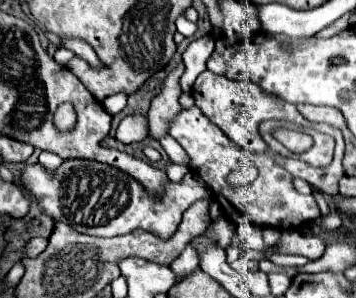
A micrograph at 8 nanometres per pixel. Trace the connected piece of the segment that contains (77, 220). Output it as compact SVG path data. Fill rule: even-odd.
M67 159L59 167L55 177L49 177L45 169L35 163L29 165L21 175L23 187L37 197L39 207L51 215L55 221L63 221L73 225L79 233L93 235L93 237L117 237L127 235L135 229L151 231L157 237L171 239L177 231L183 213L207 195L207 185L189 171L179 183L167 183L161 193L155 197L131 175L99 163L99 161L85 161L85 159Z

